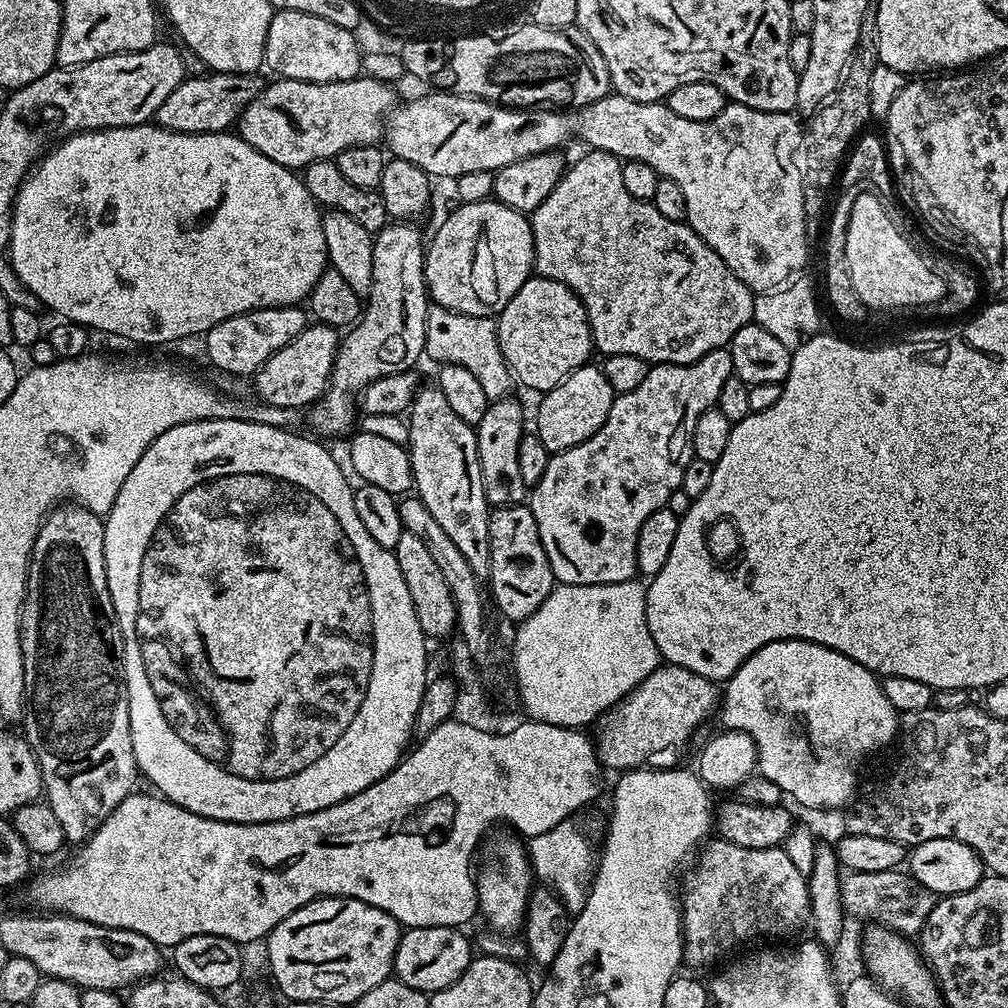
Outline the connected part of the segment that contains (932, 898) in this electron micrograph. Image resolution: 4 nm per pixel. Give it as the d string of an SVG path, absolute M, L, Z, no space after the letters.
M904 870L891 872L848 872L840 881L840 901L849 917L857 916L864 922L875 922L879 927L901 933L909 938L919 933L920 927L930 918L938 897L926 890L922 882Z

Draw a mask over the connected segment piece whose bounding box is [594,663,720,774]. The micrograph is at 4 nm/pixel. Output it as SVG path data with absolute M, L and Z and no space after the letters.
M665 663L650 673L644 681L620 703L608 709L598 721L600 729L594 732L596 757L605 769L613 768L623 774L634 768L643 768L655 751L678 748L711 713L715 713L720 696L715 681L708 680L696 672L686 670L680 664Z

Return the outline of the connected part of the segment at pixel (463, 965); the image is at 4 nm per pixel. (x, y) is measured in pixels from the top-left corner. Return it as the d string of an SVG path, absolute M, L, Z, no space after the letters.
M410 928L401 935L392 963L395 979L429 994L450 986L468 968L474 951L460 928Z

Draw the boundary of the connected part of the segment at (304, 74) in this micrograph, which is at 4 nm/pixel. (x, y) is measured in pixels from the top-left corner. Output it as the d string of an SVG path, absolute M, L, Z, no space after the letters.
M280 10L273 15L266 34L264 64L285 80L305 80L315 84L352 82L362 72L362 49L356 45L356 35L353 29L334 26L334 22L326 22L326 18L314 14Z

